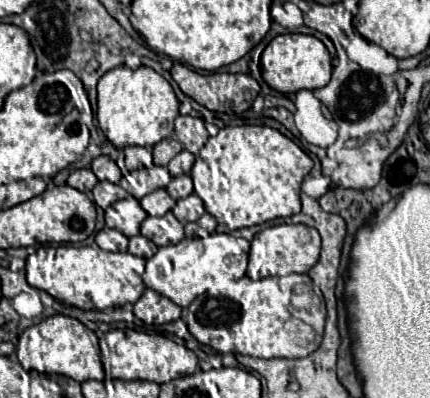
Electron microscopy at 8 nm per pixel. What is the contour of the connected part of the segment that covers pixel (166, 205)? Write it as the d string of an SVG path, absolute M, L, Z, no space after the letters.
M155 190L141 198L141 206L149 216L165 216L175 206L175 200L167 194L167 190Z

